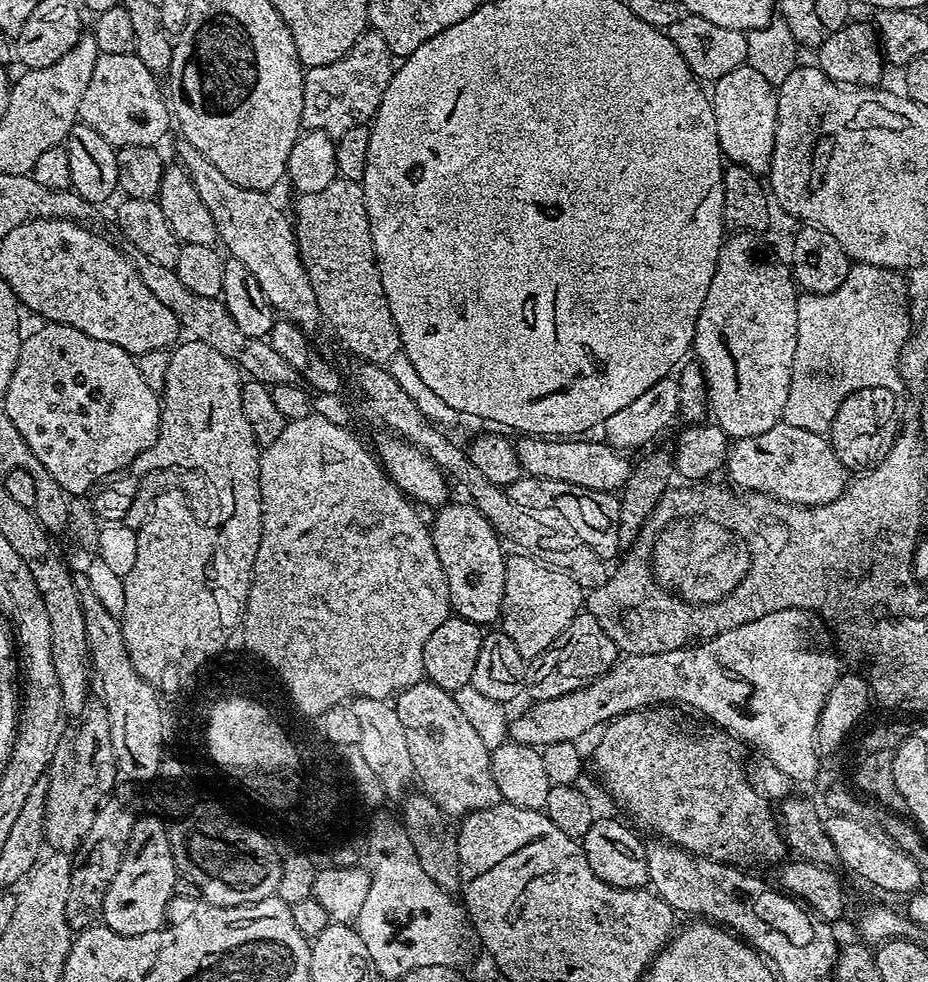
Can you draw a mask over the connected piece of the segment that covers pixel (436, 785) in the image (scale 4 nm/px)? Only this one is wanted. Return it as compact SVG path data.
M425 678L399 693L395 697L394 707L406 730L406 746L410 746L412 771L418 784L420 780L424 787L421 788L423 795L440 805L449 817L463 818L469 812L492 808L501 803L501 799L494 782L490 752L452 695Z

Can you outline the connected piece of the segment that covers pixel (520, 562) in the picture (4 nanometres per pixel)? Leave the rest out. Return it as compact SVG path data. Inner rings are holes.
M512 555L507 557L506 586L498 624L510 642L518 646L518 654L533 658L561 639L563 632L585 607L586 592L573 576L559 568L550 568L533 556Z

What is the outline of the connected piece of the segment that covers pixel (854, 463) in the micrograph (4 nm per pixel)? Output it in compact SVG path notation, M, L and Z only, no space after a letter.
M888 388L856 390L838 406L830 429L830 443L845 469L871 470L890 454L898 435L896 396Z

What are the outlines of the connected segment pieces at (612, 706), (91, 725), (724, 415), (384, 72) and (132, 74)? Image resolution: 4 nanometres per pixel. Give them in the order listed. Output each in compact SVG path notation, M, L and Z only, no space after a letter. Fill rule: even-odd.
M791 608L790 610L774 610L774 614L766 614L765 616L763 616L762 618L758 618L754 622L746 622L745 624L743 624L742 626L738 626L734 630L726 630L725 632L723 632L722 634L718 634L714 638L710 638L709 640L701 640L699 642L693 643L691 646L672 646L662 652L643 652L643 654L640 656L634 656L631 654L625 655L623 658L617 659L616 663L613 664L611 668L609 668L608 672L605 673L604 676L598 677L596 681L594 681L592 684L588 684L585 688L575 689L572 693L562 694L558 698L550 698L548 701L542 701L537 703L535 706L532 706L534 708L530 709L529 712L525 714L525 716L520 716L517 718L517 720L515 718L511 721L511 723L509 723L508 735L513 741L515 741L515 743L529 744L531 748L543 749L544 745L549 744L550 742L579 741L581 739L579 736L586 735L587 732L591 730L591 728L597 727L596 729L599 729L601 726L607 725L609 722L617 718L624 718L627 717L629 714L636 714L628 712L636 712L639 710L639 708L646 708L650 704L666 704L670 700L674 700L680 704L686 704L688 707L694 708L696 711L701 712L701 714L704 715L706 719L713 720L713 722L716 723L713 725L716 725L719 729L722 729L725 733L728 733L730 736L734 737L737 741L743 742L743 740L745 740L746 743L753 744L753 746L756 747L758 751L764 752L765 758L768 759L769 762L772 763L773 766L776 767L782 775L789 776L789 778L792 780L812 780L820 772L820 758L822 758L821 753L818 751L816 739L816 727L818 727L819 725L819 715L822 714L823 704L826 702L827 696L830 694L831 687L834 686L838 677L838 669L836 670L836 658L838 660L837 653L835 651L833 651L834 653L832 653L831 650L828 649L826 645L824 645L823 638L820 637L818 633L816 633L815 623L817 624L817 621L814 619L813 613L803 612L803 610L801 610L800 608Z
M89 707L83 713L84 721L69 734L68 737L57 739L52 749L52 759L46 769L48 790L46 792L46 818L44 819L44 839L57 852L72 854L84 842L84 835L94 826L96 814L105 799L113 795L112 787L116 784L116 760L118 748L114 743L112 725L108 713L103 707Z
M737 232L720 245L714 278L710 278L710 290L706 290L692 339L691 351L694 356L696 352L695 359L708 384L711 419L730 438L766 434L766 430L781 423L798 346L798 285L783 263L771 264L756 257L756 240L751 232Z
M366 30L334 62L326 66L314 66L304 74L301 125L314 132L324 132L333 138L354 130L354 126L365 126L375 117L378 106L390 86L394 71L394 57L386 38L382 34Z
M106 54L96 59L94 74L90 74L90 86L86 86L86 94L82 94L79 119L89 124L106 142L117 149L131 144L159 145L159 140L168 132L170 124L170 104L162 91L161 81L134 54Z

